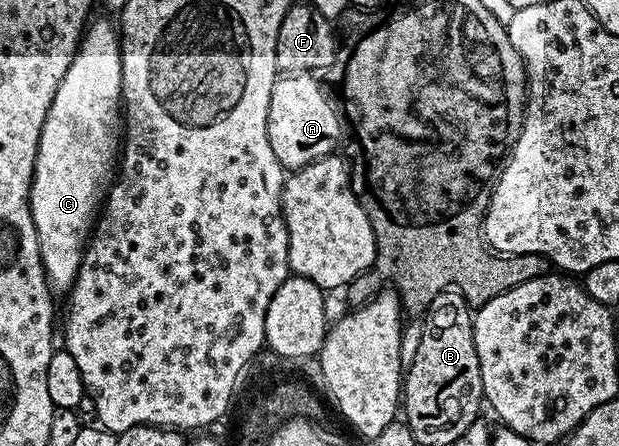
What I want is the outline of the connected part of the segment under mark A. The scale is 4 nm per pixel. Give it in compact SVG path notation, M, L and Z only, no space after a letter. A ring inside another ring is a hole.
M312 72L290 73L278 76L271 91L271 107L267 111L267 139L271 143L271 151L275 151L275 159L279 159L281 168L286 171L296 171L315 163L319 159L330 156L333 149L343 137L343 121L338 110L325 98L321 85Z

